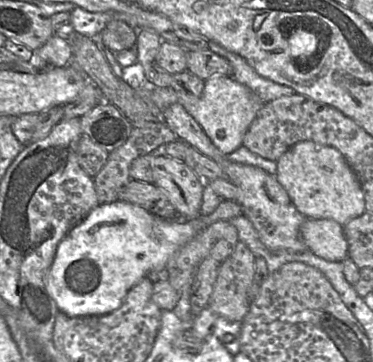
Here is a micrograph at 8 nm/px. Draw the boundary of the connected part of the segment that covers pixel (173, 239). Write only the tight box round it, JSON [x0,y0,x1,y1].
[46,200,242,317]

